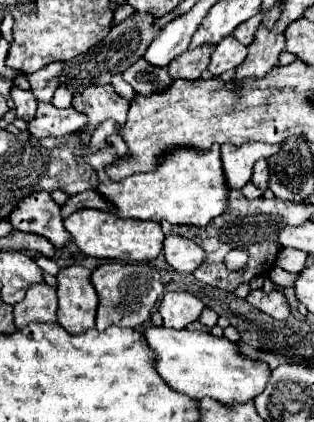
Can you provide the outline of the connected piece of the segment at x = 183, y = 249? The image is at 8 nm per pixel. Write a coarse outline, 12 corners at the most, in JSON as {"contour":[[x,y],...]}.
{"contour":[[176,234],[166,236],[166,262],[178,272],[194,272],[202,248]]}

